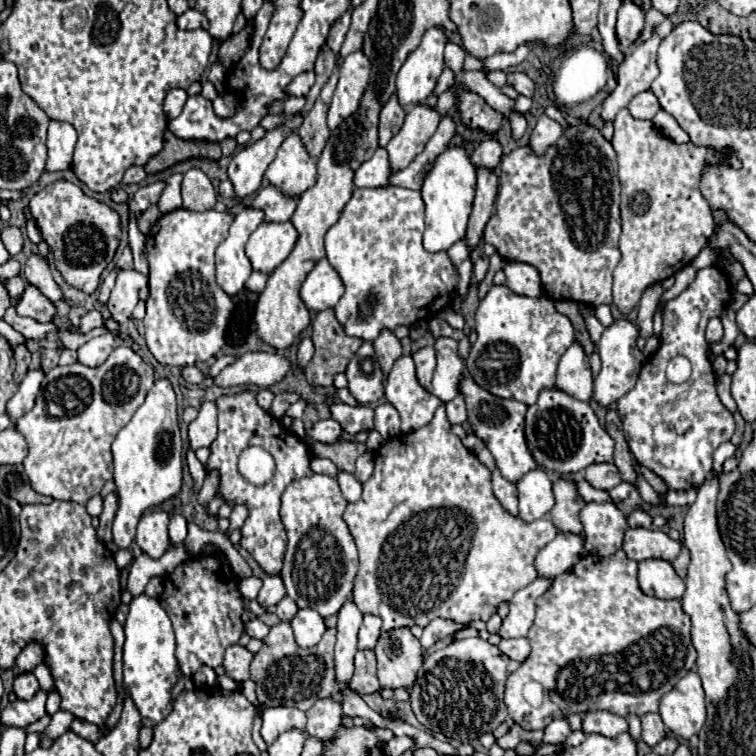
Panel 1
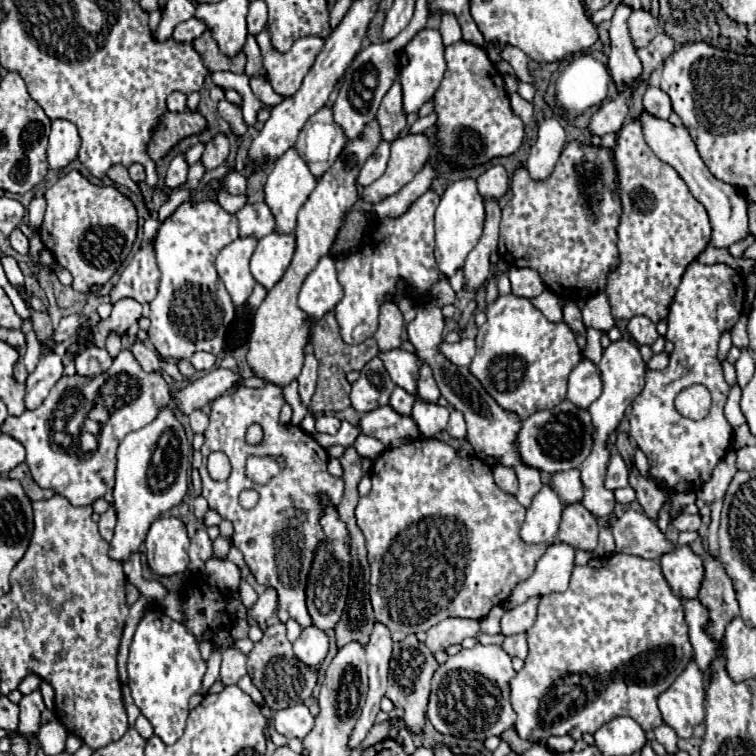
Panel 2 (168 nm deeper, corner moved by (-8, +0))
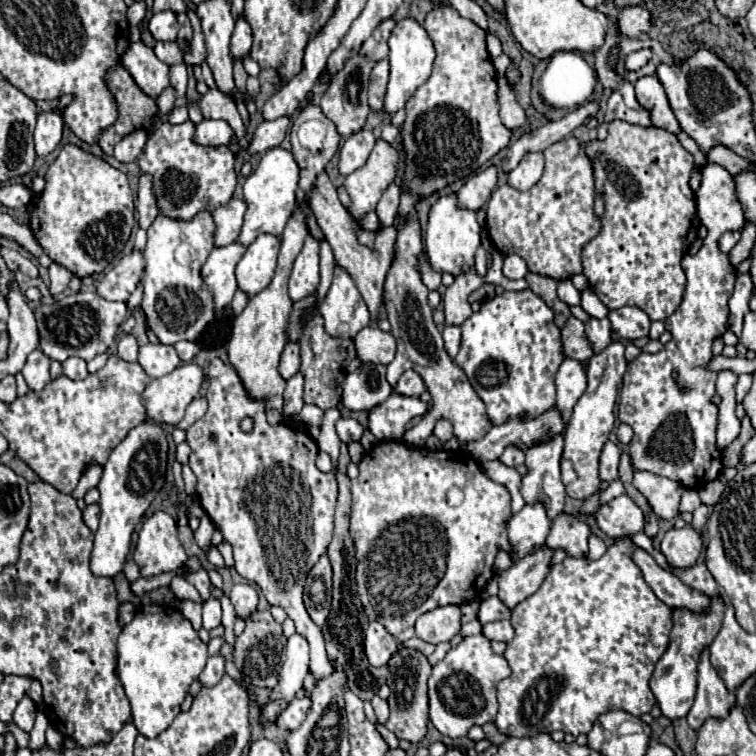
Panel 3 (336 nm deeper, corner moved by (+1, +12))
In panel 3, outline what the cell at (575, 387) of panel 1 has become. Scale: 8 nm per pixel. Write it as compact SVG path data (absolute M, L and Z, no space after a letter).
M566 358L556 374L556 406L562 412L562 418L572 416L572 408L586 390L586 368L580 360Z

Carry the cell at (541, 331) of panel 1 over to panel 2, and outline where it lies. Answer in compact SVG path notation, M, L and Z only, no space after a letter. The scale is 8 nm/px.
M515 294L499 296L487 306L487 322L475 342L477 354L469 368L471 374L503 410L515 412L523 420L565 400L567 376L583 358L567 324L549 322L527 298Z

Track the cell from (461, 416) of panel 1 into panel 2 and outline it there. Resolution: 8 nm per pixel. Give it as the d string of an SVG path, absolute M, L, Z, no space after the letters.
M451 410L451 420L449 420L445 432L447 432L451 438L455 438L455 440L463 440L463 438L465 438L465 432L467 432L465 428L467 428L467 426L465 426L463 414L461 414L459 410Z

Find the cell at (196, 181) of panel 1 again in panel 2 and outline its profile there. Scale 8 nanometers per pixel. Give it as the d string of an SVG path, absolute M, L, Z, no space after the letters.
M222 133L207 142L203 152L203 164L207 170L212 170L224 164L230 153L229 139Z

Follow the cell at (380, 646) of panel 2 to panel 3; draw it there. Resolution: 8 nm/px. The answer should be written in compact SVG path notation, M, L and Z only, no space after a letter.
M372 620L368 630L366 630L366 636L364 636L364 652L366 652L366 658L368 662L374 666L374 668L380 668L388 662L390 654L396 650L398 642L394 640L392 634L388 634L388 630Z

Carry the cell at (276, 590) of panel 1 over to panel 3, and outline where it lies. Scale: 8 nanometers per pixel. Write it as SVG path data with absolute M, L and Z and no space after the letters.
M234 584L230 592L230 600L236 608L238 618L248 618L258 606L258 592L250 584Z

